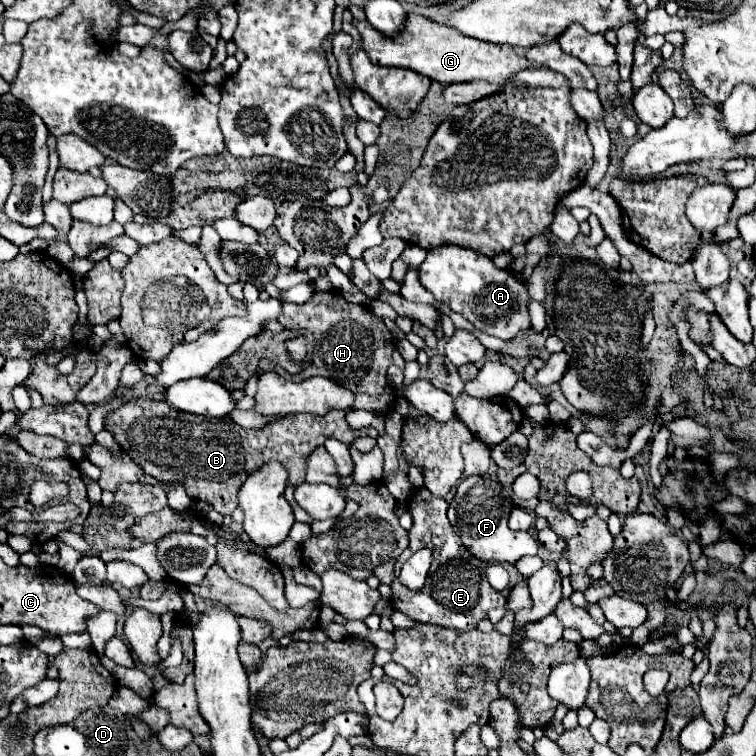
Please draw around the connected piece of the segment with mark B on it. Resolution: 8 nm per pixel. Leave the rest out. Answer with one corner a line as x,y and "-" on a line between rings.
150,398
128,400
122,408
108,414
106,430
114,434
114,440
144,472
162,482
182,484
192,500
212,504
222,516
234,512
240,486
264,464
278,460
288,470
288,482
304,482
308,454
316,446
322,446
328,438
336,438
348,446
354,442
354,438
378,438
374,428
360,428
352,434
352,428
340,410
328,412
324,418
314,414
290,414
284,416
284,420
266,424
266,428
250,430
234,424
230,416
208,418
178,412
162,400

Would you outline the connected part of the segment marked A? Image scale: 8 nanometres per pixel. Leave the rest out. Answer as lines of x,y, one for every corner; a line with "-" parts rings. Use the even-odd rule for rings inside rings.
438,246
428,250
426,260
418,266
420,284
434,294
436,300
450,306
452,312
462,314
480,332
510,340
520,332
530,332
532,322
528,302
532,300
528,288
510,270
496,268
494,262
478,252
458,246

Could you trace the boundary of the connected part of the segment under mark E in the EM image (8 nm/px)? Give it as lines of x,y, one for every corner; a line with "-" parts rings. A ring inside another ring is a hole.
418,488
412,492
412,498
408,502
408,512
414,518
414,524
408,534
410,534
410,540
422,540
424,546
432,548
434,560
432,560
432,568
426,578
426,584
416,592
408,590
404,584
398,582
400,572
396,568
396,572
394,572
396,582
390,584
392,608
418,622
434,622
434,624
440,624
446,628
456,628
456,630
464,632
464,630
478,628
478,622
486,618
490,608
502,606
508,598
508,590
506,592
490,592
490,590
482,592
482,586
486,584
488,564
474,558
464,548
464,544
458,540
453,526
446,518
448,504
450,504
450,498
446,498
446,496
438,498
438,496
430,494
426,488
-
418,508
420,508
420,512
418,512

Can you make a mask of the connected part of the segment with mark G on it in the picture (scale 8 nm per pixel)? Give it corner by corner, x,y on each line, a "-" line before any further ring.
408,14
404,30
394,38
388,38
376,32
368,20
362,20
362,22
354,20
354,24
364,38
364,50
368,52
370,60
376,66
408,68
444,86
454,82
472,82
472,80
488,80
498,86
510,86
514,74
526,68
538,68
538,64
530,64
530,60
520,56
510,46
494,46
488,42
480,42
476,38
456,32
450,26
432,22
420,14

